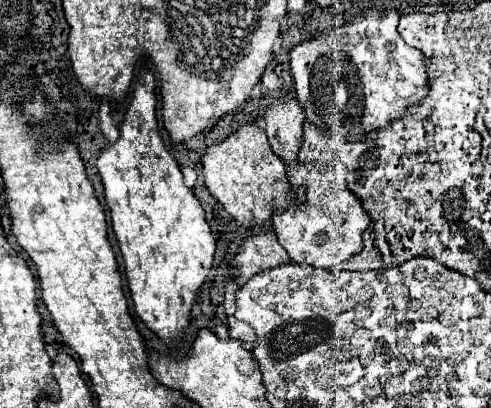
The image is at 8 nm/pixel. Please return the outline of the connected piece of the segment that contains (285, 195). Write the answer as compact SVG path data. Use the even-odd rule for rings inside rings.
M247 121L231 131L221 143L205 149L201 159L205 187L225 207L225 211L245 227L261 225L271 219L273 209L283 209L291 201L291 185L281 157L277 157L259 121Z

